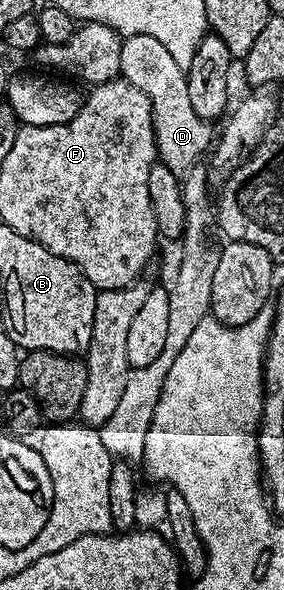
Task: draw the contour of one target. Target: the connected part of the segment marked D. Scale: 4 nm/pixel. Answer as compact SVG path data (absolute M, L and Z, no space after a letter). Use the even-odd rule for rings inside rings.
M129 36L123 38L120 50L121 68L119 73L124 82L133 84L133 88L139 88L145 94L153 112L153 132L155 133L155 153L158 161L166 165L175 173L183 176L194 166L200 165L203 153L210 151L213 146L211 140L212 123L197 116L193 107L189 104L187 89L187 75L185 71L173 60L172 54L166 50L165 44L159 43L154 36Z

